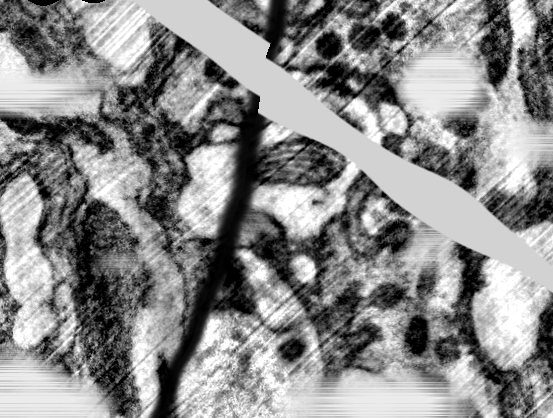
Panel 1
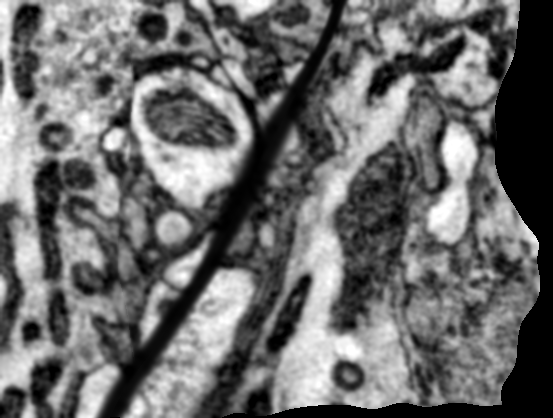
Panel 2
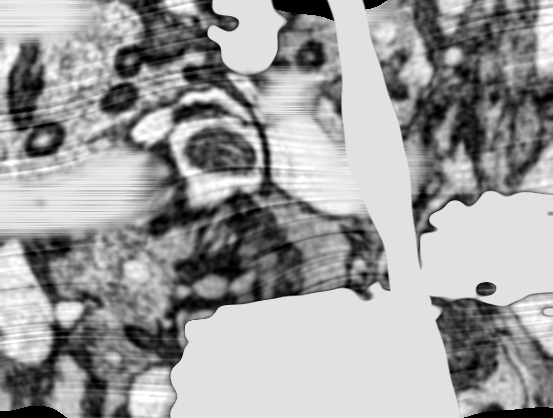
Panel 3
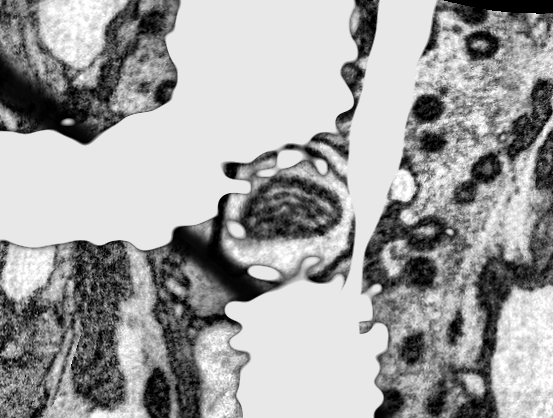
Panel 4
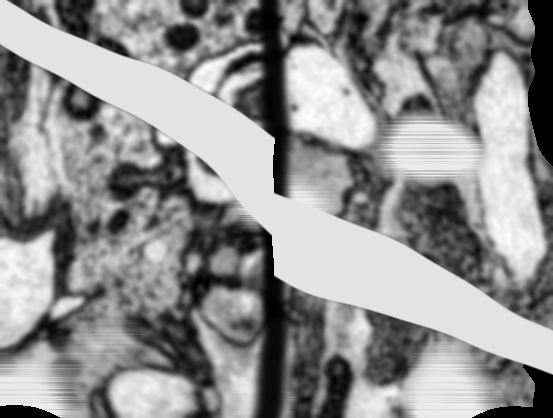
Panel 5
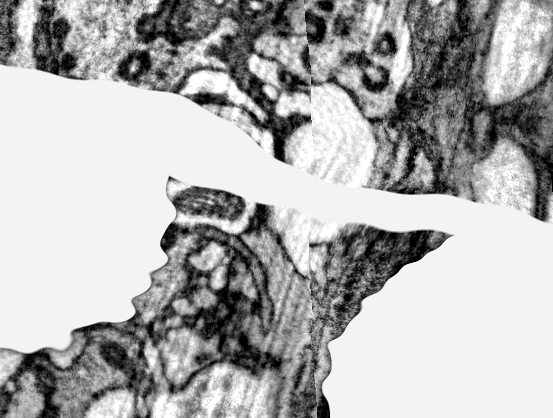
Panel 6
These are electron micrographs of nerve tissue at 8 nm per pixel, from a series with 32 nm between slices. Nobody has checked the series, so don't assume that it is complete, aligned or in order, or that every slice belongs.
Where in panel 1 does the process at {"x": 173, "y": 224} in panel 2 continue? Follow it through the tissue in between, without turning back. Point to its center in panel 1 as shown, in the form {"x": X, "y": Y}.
{"x": 302, "y": 268}

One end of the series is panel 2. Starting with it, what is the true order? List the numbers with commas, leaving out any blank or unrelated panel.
2, 1, 4, 5, 3, 6

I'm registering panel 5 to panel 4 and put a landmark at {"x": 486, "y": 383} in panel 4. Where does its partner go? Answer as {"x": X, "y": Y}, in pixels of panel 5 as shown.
{"x": 50, "y": 307}

